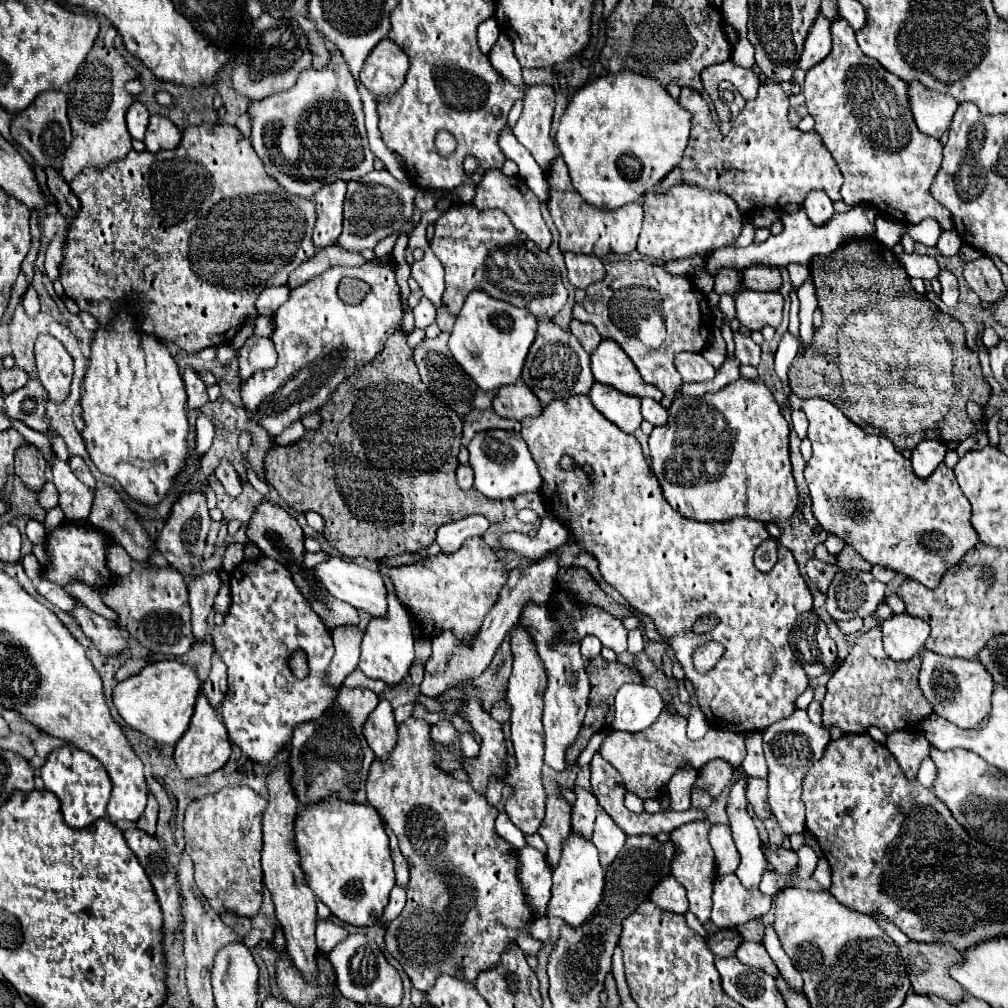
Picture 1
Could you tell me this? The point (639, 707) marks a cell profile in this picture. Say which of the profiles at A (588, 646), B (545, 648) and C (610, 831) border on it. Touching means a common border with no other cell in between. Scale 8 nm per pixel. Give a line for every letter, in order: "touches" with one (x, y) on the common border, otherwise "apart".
A: apart
B: apart
C: apart

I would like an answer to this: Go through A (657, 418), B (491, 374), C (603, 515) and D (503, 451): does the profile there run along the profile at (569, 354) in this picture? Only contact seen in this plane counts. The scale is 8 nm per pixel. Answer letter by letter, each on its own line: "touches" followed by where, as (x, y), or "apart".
A: apart
B: touches (528, 349)
C: touches (566, 398)
D: apart

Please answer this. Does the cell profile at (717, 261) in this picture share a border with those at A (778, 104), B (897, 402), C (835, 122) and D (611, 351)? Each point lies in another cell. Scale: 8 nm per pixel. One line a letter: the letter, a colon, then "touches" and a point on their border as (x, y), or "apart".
A: touches (789, 204)
B: touches (840, 247)
C: touches (869, 204)
D: apart

